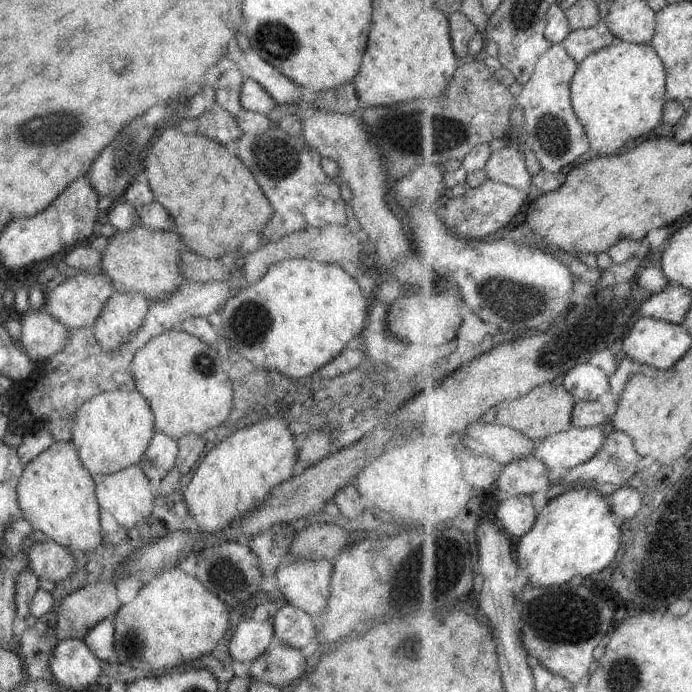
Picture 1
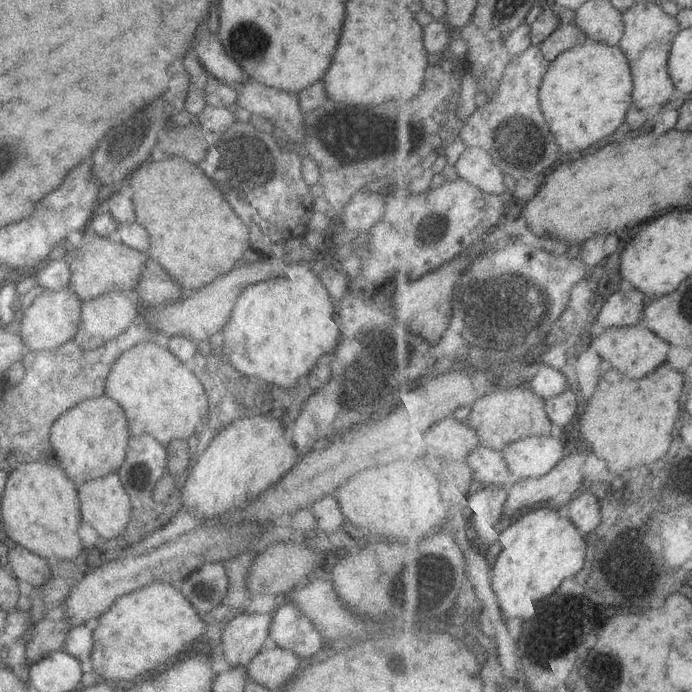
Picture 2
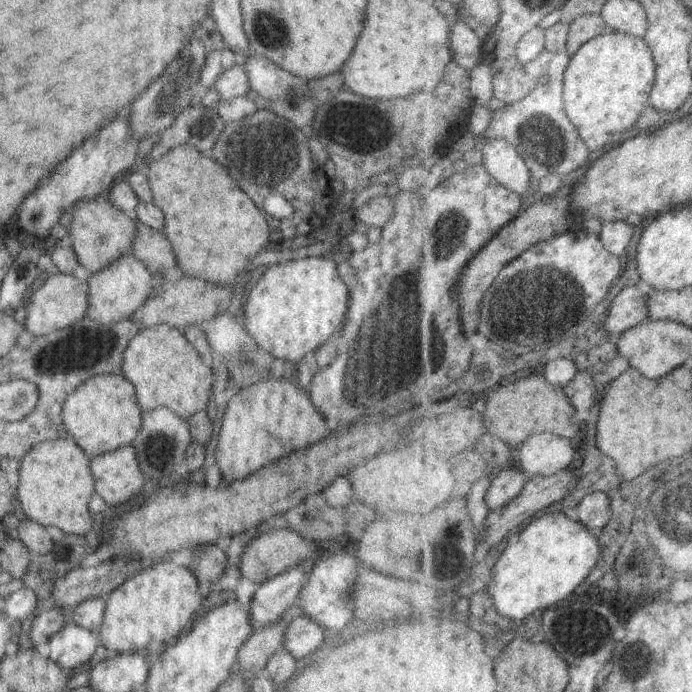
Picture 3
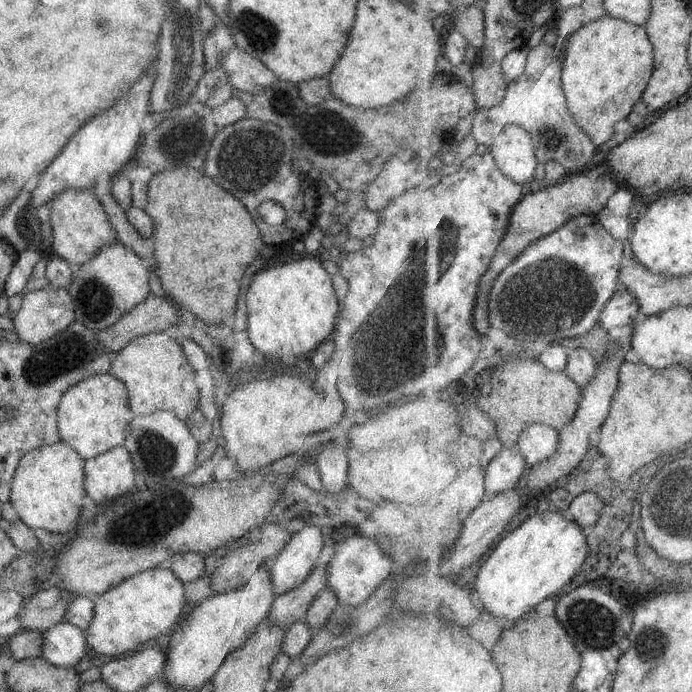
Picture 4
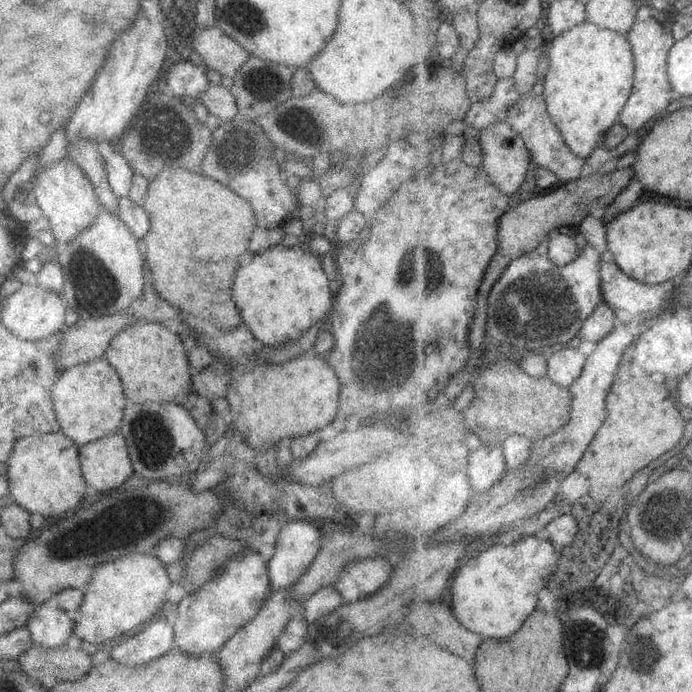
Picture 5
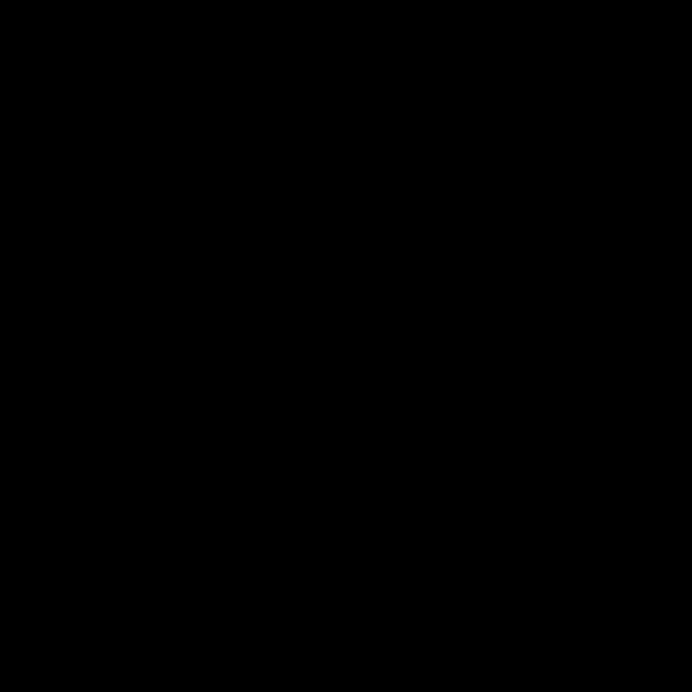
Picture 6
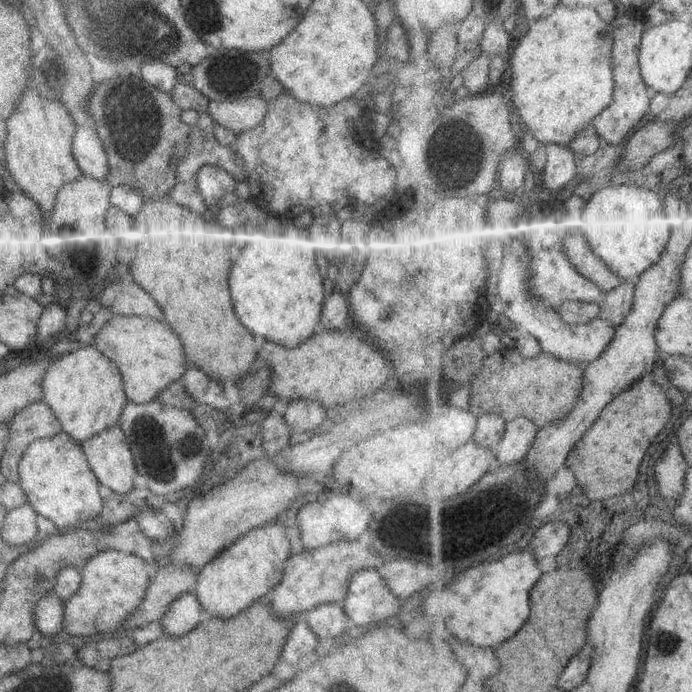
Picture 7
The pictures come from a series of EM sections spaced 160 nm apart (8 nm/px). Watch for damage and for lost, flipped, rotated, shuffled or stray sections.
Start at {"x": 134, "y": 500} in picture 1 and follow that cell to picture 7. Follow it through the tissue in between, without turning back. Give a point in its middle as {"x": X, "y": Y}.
{"x": 108, "y": 455}

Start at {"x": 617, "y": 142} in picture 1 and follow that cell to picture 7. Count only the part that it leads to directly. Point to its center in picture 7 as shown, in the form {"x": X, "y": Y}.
{"x": 563, "y": 77}

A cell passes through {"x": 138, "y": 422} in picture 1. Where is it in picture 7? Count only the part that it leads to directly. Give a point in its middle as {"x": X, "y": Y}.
{"x": 83, "y": 389}

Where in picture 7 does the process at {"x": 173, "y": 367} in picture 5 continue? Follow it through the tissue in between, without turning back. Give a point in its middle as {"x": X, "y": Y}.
{"x": 149, "y": 357}

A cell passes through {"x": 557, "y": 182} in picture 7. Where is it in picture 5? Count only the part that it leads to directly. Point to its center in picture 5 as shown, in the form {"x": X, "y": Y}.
{"x": 528, "y": 115}

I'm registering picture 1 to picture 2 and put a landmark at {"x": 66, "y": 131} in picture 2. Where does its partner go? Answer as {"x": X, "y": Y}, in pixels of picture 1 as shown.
{"x": 84, "y": 112}

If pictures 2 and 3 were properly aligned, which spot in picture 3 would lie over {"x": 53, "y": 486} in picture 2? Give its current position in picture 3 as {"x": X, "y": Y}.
{"x": 70, "y": 467}

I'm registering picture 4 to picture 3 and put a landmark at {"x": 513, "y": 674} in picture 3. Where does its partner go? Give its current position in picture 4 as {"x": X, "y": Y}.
{"x": 518, "y": 665}

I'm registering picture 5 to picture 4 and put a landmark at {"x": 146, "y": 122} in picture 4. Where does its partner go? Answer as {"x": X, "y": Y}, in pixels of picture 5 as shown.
{"x": 145, "y": 115}

